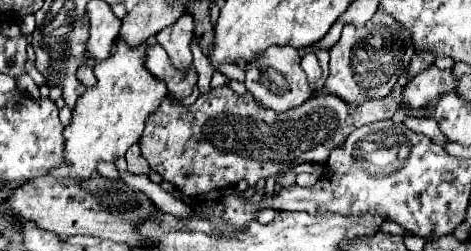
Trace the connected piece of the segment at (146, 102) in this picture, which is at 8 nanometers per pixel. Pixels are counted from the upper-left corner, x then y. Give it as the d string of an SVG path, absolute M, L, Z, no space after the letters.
M119 42L107 60L95 64L93 72L97 76L97 84L87 88L77 100L71 124L63 128L63 164L49 172L53 178L91 178L101 160L115 162L115 158L125 156L129 146L141 138L147 118L159 108L163 96L167 94L165 84L145 72L145 48L147 44L129 48Z

